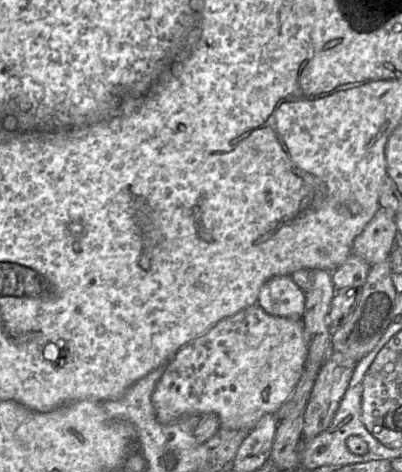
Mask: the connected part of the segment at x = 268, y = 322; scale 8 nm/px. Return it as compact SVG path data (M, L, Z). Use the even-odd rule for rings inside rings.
M251 306L225 318L182 347L166 364L152 394L152 405L160 423L208 413L216 414L220 427L247 433L267 414L275 414L294 391L307 360L304 325L301 319L287 319L267 314Z

